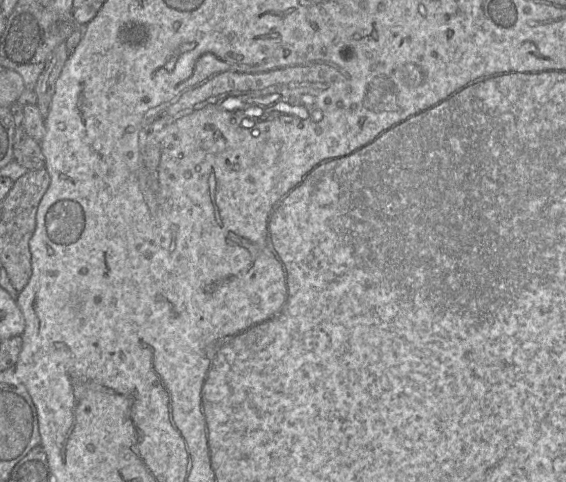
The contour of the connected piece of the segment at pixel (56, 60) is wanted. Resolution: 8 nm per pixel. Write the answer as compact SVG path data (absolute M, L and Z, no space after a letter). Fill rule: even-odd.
M62 42L55 47L50 54L44 70L39 75L34 88L37 95L37 106L45 119L49 113L52 96L55 91L56 81L60 76L62 68L69 57L66 42Z

